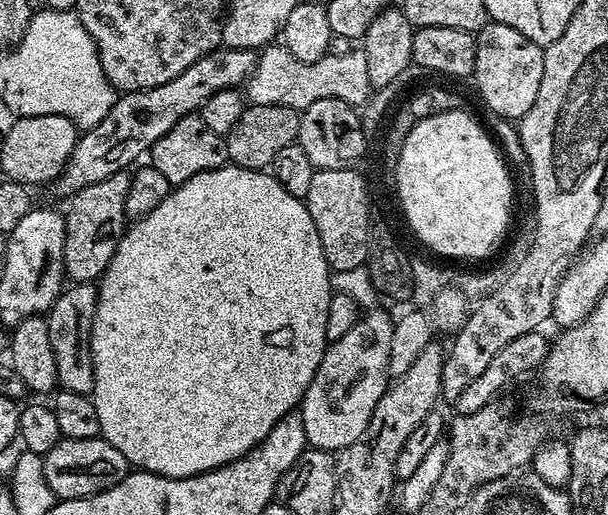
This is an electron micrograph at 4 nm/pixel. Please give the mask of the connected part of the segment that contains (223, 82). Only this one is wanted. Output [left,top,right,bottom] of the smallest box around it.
[55,46,257,197]

